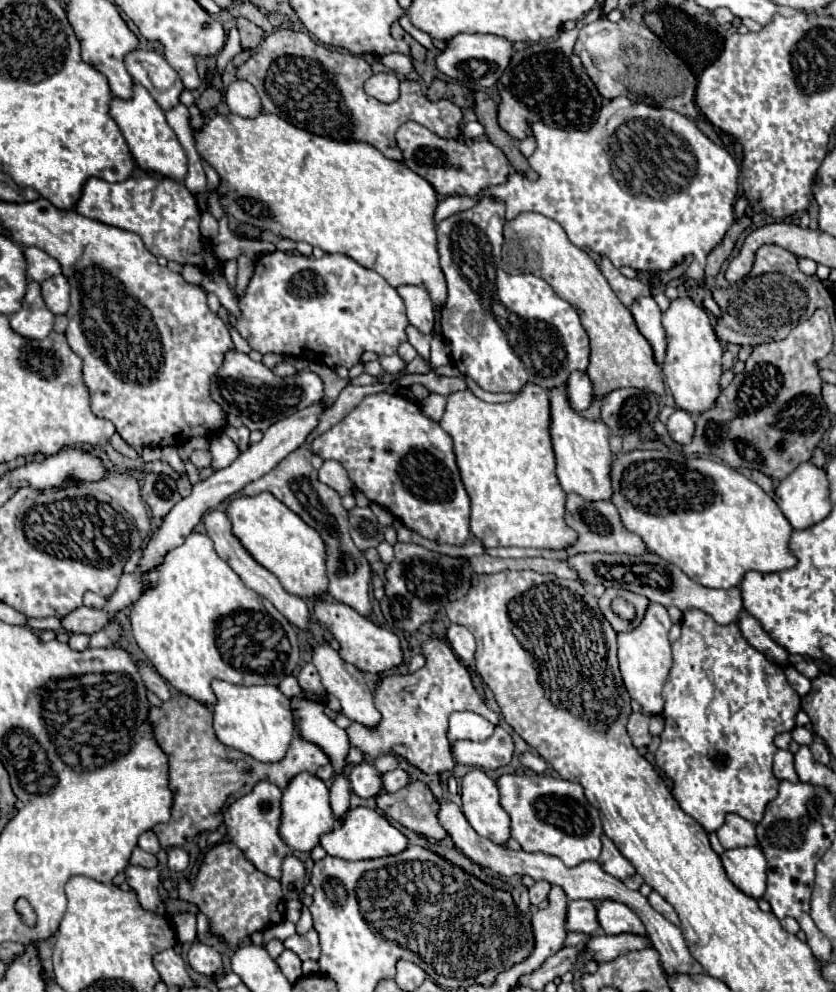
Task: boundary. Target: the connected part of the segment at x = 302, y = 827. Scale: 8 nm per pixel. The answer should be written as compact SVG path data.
M297 774L293 782L283 792L281 800L281 838L291 850L299 852L311 852L315 846L319 846L319 838L335 828L335 818L329 806L329 788L313 774Z

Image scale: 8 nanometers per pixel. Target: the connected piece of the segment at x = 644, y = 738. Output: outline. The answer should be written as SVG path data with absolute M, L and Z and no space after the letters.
M643 712L631 714L629 724L627 724L627 732L629 732L635 748L647 746L651 742L651 736L649 736L649 718Z

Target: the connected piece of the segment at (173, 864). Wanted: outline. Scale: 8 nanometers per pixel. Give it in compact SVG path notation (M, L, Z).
M171 848L167 852L167 856L169 856L167 868L171 872L183 872L187 868L187 864L189 864L189 854L183 848Z

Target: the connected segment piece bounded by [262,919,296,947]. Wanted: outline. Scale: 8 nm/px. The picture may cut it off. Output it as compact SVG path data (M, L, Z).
M285 919L283 920L283 922L280 922L279 924L273 924L273 926L271 926L263 932L262 946L265 947L270 940L275 938L284 941L289 936L292 936L295 933L295 924Z

